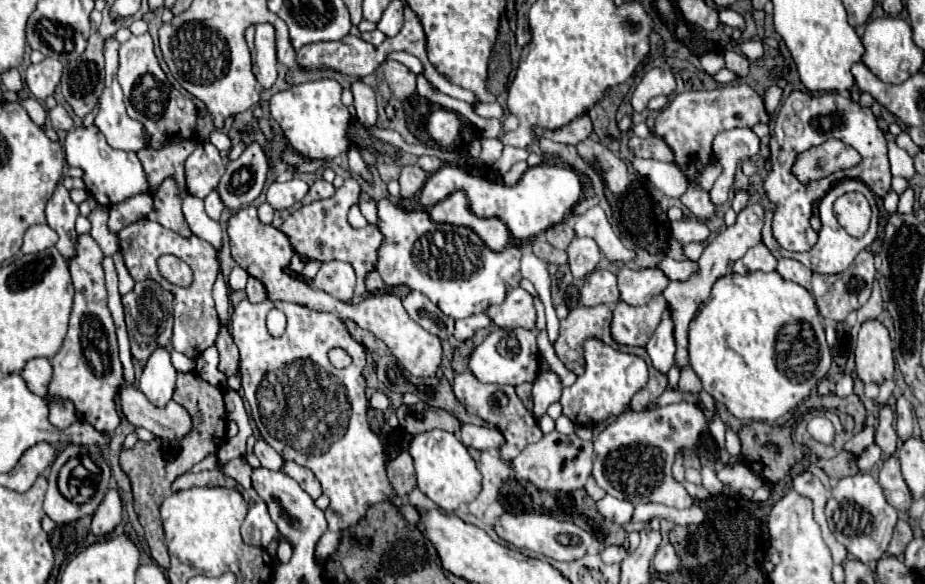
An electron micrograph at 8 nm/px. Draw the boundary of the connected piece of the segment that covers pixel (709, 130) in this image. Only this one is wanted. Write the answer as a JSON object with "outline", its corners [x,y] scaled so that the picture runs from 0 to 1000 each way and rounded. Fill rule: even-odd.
{"outline":[[[783,146],[772,156],[742,156],[726,170],[724,180],[720,180],[709,207],[707,207],[707,228],[726,255],[729,279],[737,289],[737,296],[744,303],[744,324],[735,337],[735,344],[757,375],[770,375],[774,365],[774,351],[768,341],[768,330],[763,324],[752,320],[752,303],[761,289],[761,265],[770,265],[770,238],[785,221],[794,217],[815,217],[817,211],[832,211],[835,197],[826,183],[826,170],[809,146]],[[739,269],[748,279],[748,286],[739,286]]]}

